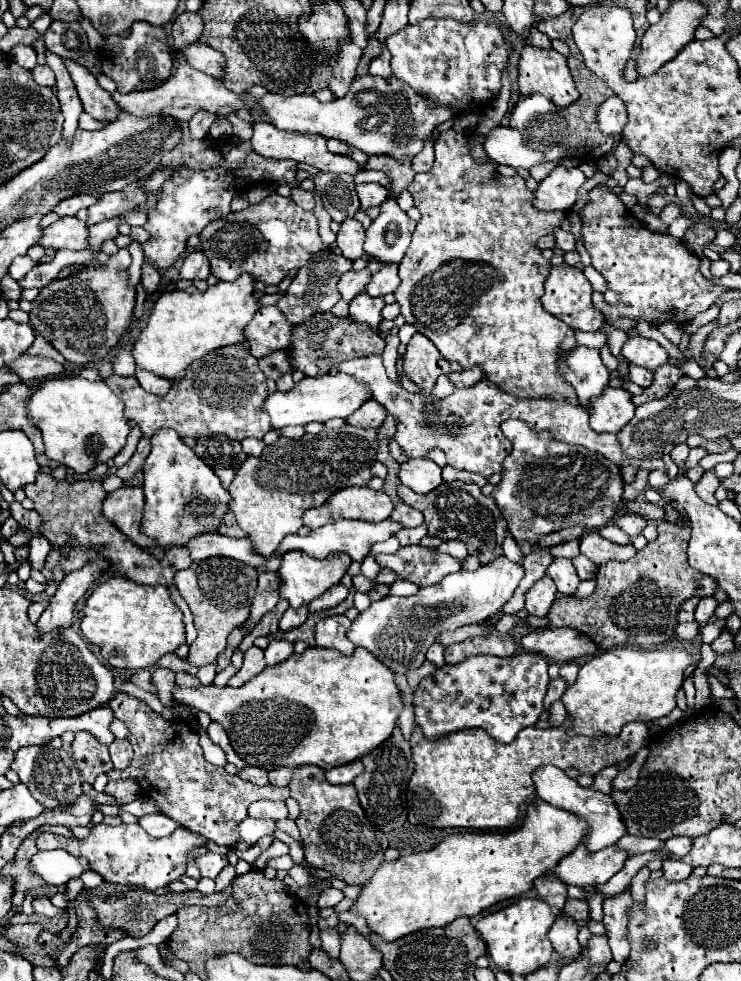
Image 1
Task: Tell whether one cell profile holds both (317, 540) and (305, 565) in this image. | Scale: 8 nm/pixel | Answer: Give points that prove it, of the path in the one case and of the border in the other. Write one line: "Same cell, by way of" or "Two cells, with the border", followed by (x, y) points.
Two cells, with the border (282, 556), (284, 556), (284, 553), (288, 553), (288, 551), (301, 551), (321, 560), (324, 560), (328, 555), (336, 553), (345, 553), (352, 559)

